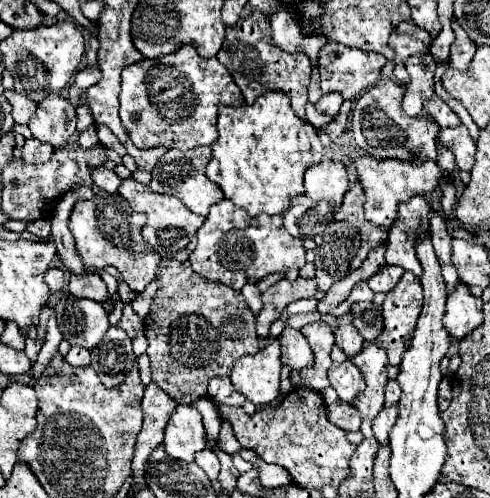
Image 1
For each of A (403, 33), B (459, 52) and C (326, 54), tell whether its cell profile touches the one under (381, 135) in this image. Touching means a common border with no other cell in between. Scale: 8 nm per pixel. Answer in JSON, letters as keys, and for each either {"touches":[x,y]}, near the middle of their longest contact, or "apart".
{"A":{"touches":[398,82]},"B":"apart","C":{"touches":[369,87]}}

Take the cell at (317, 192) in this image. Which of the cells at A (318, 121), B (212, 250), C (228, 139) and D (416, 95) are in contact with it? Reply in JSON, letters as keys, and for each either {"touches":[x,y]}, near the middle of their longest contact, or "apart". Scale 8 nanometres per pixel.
{"A":"apart","B":{"touches":[288,231]},"C":{"touches":[303,185]},"D":"apart"}

